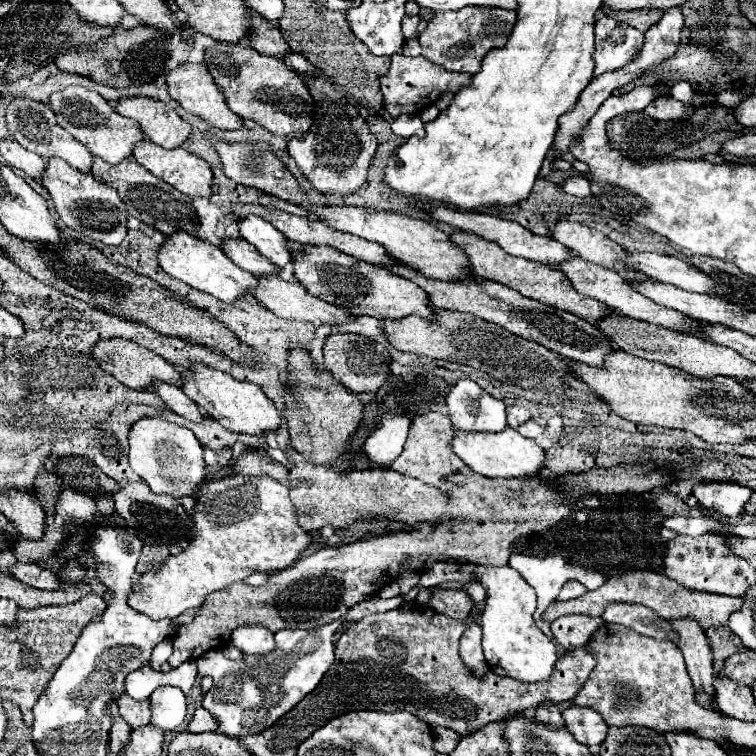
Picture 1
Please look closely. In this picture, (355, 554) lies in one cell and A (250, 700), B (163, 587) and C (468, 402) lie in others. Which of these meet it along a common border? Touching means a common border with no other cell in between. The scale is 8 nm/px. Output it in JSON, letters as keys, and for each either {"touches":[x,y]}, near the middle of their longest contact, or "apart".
{"A":{"touches":[308,628]},"B":{"touches":[220,589]},"C":{"touches":[451,422]}}

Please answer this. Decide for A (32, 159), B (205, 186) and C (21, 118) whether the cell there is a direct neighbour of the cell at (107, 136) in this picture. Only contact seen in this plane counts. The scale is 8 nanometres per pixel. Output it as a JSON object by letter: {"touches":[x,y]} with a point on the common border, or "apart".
{"A":"apart","B":{"touches":[136,146]},"C":{"touches":[71,135]}}

